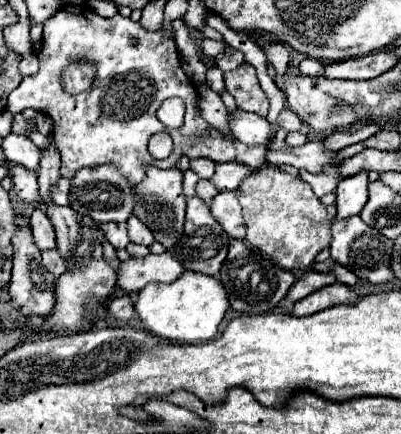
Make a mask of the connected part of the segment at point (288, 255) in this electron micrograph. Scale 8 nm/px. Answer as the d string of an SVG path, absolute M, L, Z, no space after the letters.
M261 166L259 170L253 170L239 186L237 190L239 202L243 206L243 218L245 218L245 230L247 236L245 240L257 248L263 254L269 254L281 268L285 270L307 270L315 256L329 246L331 242L331 222L327 220L325 206L321 200L313 194L311 186L307 186L299 176L291 176L277 166Z

